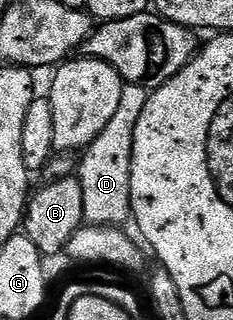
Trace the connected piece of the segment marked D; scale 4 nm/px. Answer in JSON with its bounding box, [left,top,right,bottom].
[78,85,149,226]

